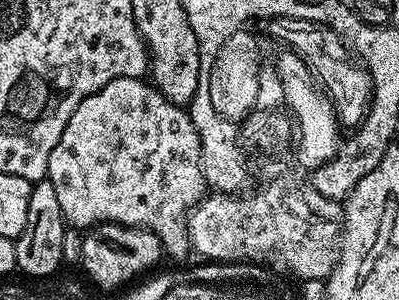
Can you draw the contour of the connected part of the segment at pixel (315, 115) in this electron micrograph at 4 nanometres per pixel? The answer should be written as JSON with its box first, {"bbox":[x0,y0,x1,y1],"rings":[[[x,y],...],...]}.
{"bbox":[277,50,341,170],"rings":[[[287,50],[287,53],[280,58],[277,75],[279,84],[283,88],[282,103],[289,105],[297,114],[299,123],[297,148],[299,144],[300,166],[307,168],[306,170],[314,170],[323,164],[328,164],[341,147],[339,115],[335,112],[335,105],[330,95],[317,83],[302,55],[296,55],[294,51]]]}

